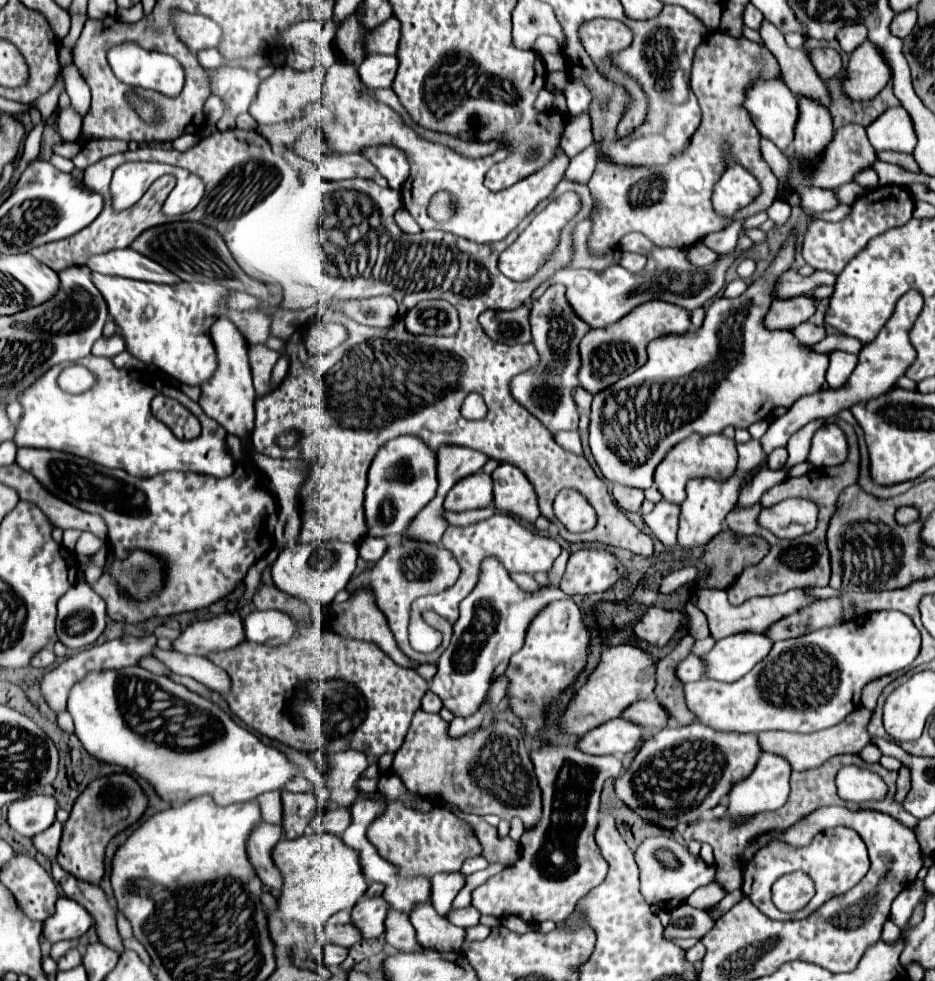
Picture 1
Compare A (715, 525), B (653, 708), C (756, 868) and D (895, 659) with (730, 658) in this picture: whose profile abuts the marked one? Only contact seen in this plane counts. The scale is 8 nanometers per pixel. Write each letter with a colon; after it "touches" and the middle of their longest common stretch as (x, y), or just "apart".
A: apart
B: apart
C: apart
D: touches (744, 674)

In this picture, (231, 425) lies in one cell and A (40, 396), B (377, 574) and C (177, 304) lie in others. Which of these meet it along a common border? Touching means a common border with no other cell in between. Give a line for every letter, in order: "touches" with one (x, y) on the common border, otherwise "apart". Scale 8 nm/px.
A: touches (211, 417)
B: apart
C: touches (215, 347)

